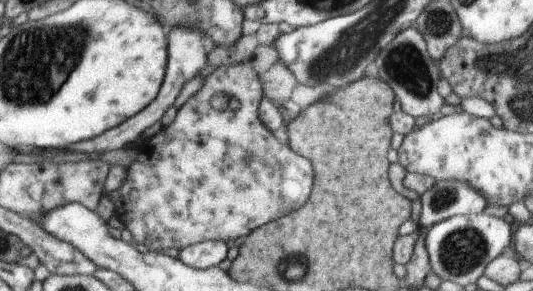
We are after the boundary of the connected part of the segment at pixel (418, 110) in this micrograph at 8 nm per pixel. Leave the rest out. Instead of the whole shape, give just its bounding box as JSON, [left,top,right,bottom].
[374,25,444,119]

